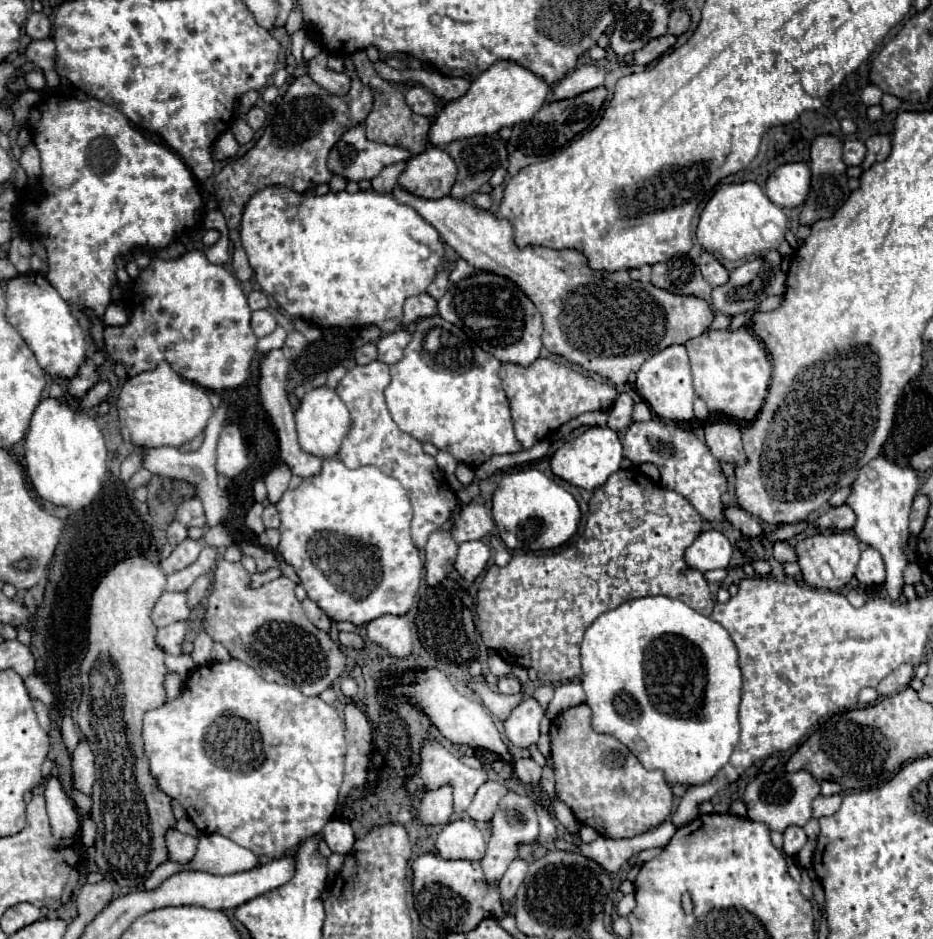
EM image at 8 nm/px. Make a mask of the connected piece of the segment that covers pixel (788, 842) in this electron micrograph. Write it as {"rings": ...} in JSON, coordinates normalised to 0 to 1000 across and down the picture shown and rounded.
{"rings":[[[854,879],[844,881],[839,889],[841,889],[839,906],[841,906],[844,911],[854,911],[854,908],[856,908],[856,904],[865,898],[865,889],[863,889],[863,885],[861,885],[859,881],[854,881]]]}

